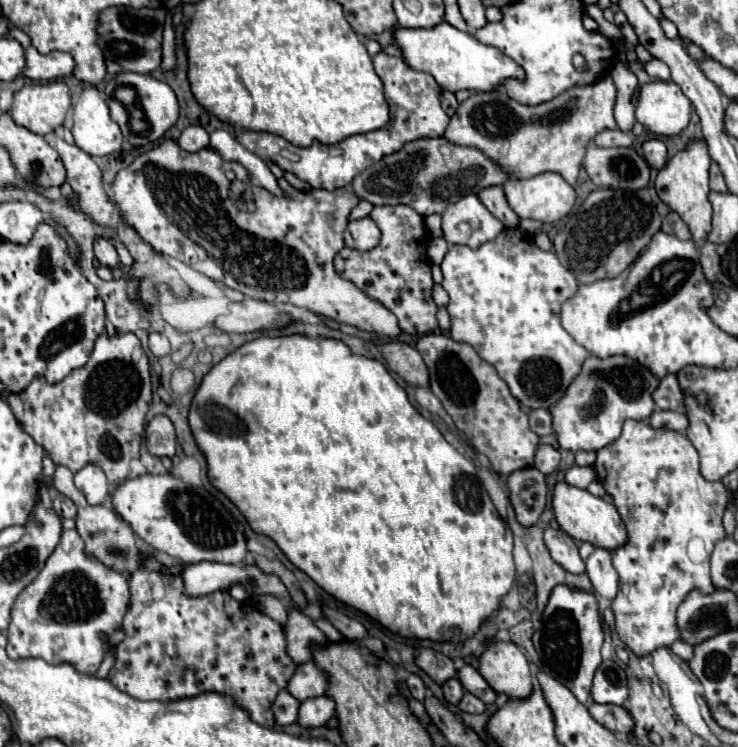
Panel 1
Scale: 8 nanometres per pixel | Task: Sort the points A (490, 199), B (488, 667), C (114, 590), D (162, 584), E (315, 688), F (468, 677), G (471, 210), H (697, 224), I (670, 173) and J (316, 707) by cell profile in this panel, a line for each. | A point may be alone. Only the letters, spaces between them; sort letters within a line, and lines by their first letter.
A
B
C
D
E
F
G
H I
J

